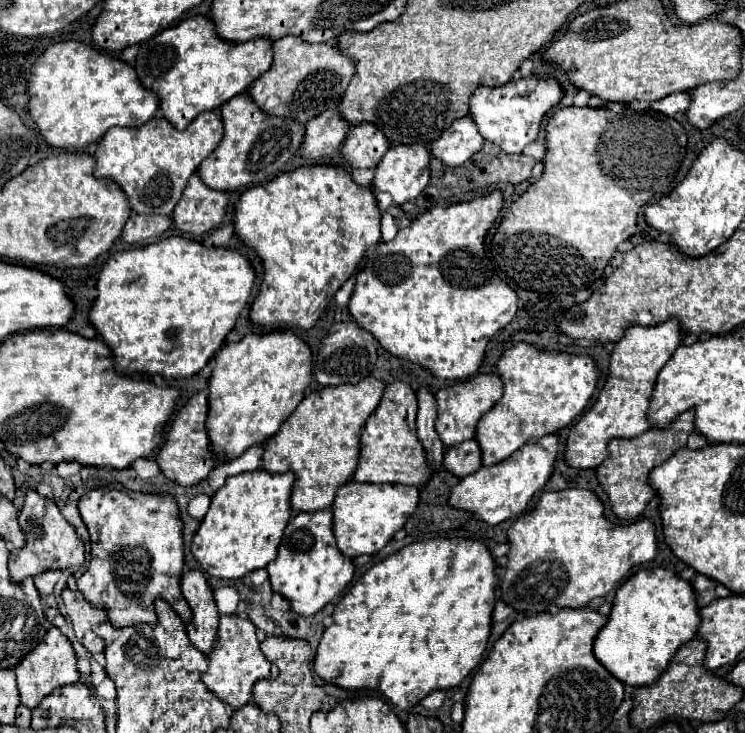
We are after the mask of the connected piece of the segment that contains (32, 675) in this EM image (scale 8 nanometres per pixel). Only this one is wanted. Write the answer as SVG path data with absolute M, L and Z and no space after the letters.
M50 628L48 634L44 636L44 640L16 666L14 672L16 672L20 702L22 702L22 706L26 706L30 710L34 710L42 702L42 698L50 696L56 688L74 684L80 678L80 672L76 668L74 648L58 628Z

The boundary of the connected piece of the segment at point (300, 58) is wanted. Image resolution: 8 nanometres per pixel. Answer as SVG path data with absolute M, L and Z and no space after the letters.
M296 36L274 40L272 56L274 60L270 70L250 84L248 96L262 112L280 118L294 118L302 124L316 118L324 110L330 110L330 106L336 106L338 98L344 94L348 82L356 72L354 62L340 50L336 50L336 46L306 44Z

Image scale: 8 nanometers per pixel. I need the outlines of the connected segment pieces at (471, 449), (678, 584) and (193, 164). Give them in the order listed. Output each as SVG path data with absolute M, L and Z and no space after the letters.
M467 440L445 452L443 466L455 476L463 478L482 466L481 456L478 444L474 440Z
M666 568L638 570L616 590L608 622L594 640L594 656L622 684L636 686L636 688L646 686L648 682L654 682L654 678L658 678L658 674L662 674L662 670L666 670L666 666L668 666L672 654L676 654L678 646L684 646L690 638L696 636L696 630L700 626L698 616L700 614L698 614L698 606L696 606L696 596L694 596L690 582L678 578L672 570L666 570Z
M218 112L198 114L198 118L182 132L162 116L156 116L138 128L110 128L96 148L94 176L116 182L136 214L168 216L178 204L188 178L220 140L222 120Z

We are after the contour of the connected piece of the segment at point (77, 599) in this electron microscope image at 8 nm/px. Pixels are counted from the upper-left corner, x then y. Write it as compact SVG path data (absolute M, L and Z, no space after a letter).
M68 588L62 592L62 600L64 600L66 612L70 616L70 622L74 626L74 634L82 642L82 646L92 656L102 652L104 650L104 642L102 642L102 638L98 640L98 636L92 632L92 626L106 622L106 612L104 610L96 610L92 604L88 604L84 600L84 596L80 592L72 592Z

